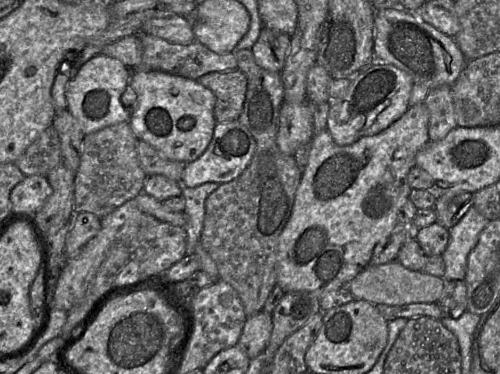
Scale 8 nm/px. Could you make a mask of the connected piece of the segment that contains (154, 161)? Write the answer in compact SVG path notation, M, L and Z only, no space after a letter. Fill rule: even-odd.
M138 140L137 151L141 166L147 176L163 175L171 180L181 182L186 162L165 157L143 140Z

